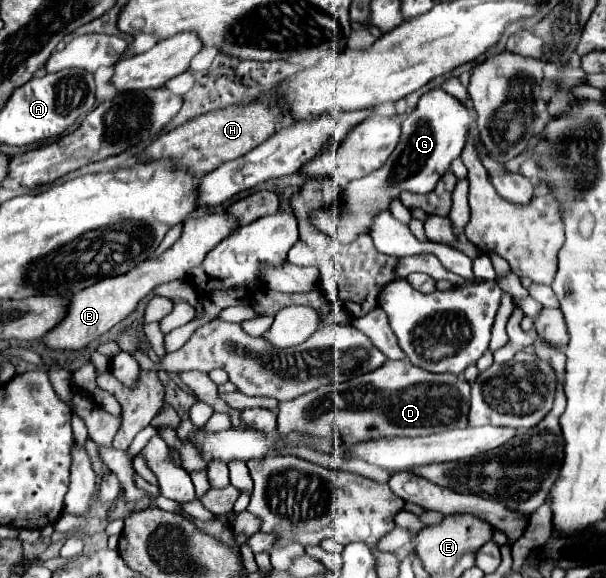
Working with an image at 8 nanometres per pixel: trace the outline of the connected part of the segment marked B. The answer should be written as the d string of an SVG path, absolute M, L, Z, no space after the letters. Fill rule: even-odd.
M226 212L206 214L198 220L188 220L184 224L184 234L180 236L180 240L170 250L166 250L160 258L146 260L146 262L138 264L138 268L132 268L126 276L114 276L110 280L100 280L98 284L74 294L70 304L68 304L68 312L64 314L64 320L60 324L56 324L56 328L46 332L46 336L40 338L40 342L46 344L50 350L80 350L80 348L86 348L92 340L100 338L112 326L116 326L120 320L124 320L136 308L136 304L154 290L154 286L170 282L170 280L186 278L186 274L194 266L198 266L204 260L204 256L222 238L226 238L234 230L236 230L236 220Z

